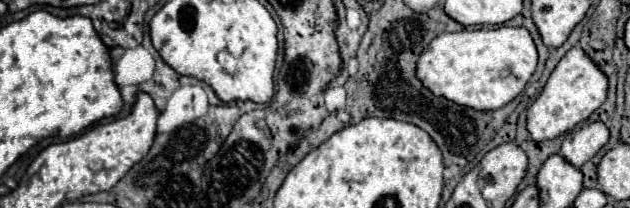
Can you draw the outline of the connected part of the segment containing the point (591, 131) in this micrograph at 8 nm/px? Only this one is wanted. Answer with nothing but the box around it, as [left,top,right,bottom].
[559,123,609,167]

